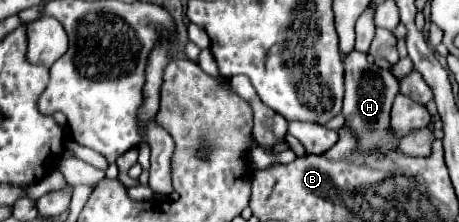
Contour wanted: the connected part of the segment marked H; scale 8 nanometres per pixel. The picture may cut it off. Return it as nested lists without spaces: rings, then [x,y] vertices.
[[[352,50],[344,56],[344,108],[342,114],[346,118],[346,128],[352,130],[356,136],[356,152],[370,154],[370,152],[402,152],[408,156],[428,156],[430,144],[434,140],[434,134],[430,128],[420,128],[404,138],[398,136],[390,128],[390,108],[394,102],[394,96],[398,94],[398,80],[394,74],[380,70],[376,64],[370,64],[368,56]]]

